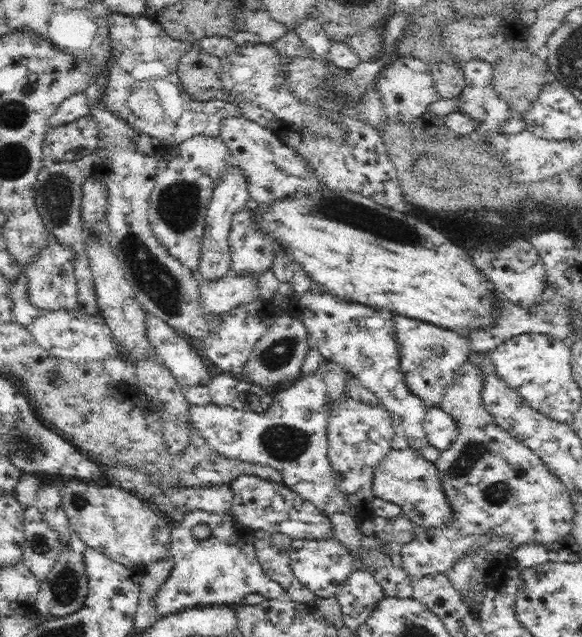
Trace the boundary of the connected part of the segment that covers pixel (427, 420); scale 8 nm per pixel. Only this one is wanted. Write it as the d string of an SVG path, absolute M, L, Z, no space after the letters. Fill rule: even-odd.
M438 406L428 408L423 419L423 428L429 444L444 451L458 437L456 422Z

